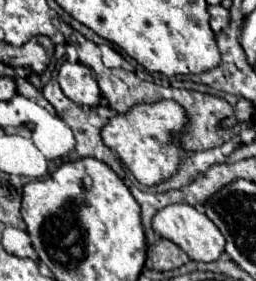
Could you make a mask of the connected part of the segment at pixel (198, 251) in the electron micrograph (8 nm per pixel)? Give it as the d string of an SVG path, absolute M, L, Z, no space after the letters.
M171 204L159 210L153 218L153 230L171 242L175 242L181 250L189 254L191 260L201 260L201 262L215 262L223 252L225 252L225 238L217 230L217 226L197 208L189 204Z

